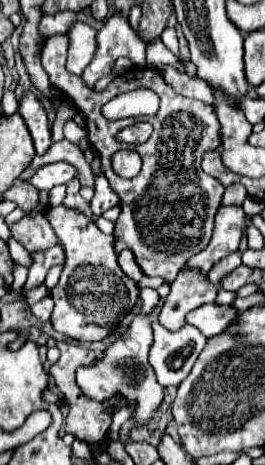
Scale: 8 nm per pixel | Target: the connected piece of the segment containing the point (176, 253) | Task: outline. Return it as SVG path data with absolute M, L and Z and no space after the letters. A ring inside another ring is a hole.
M66 34L51 36L45 40L45 48L41 52L41 64L45 72L49 74L49 80L55 88L61 92L69 92L69 98L75 100L77 108L85 114L85 128L89 134L89 142L99 154L105 176L111 184L111 188L121 198L121 216L115 222L115 250L121 252L123 248L133 250L137 264L145 272L145 276L163 276L167 284L171 284L177 276L177 272L185 266L185 262L201 252L205 244L211 240L213 232L213 218L219 208L221 196L225 188L215 180L213 176L207 176L201 170L201 160L205 152L219 148L219 122L215 116L213 106L207 106L199 100L185 98L177 94L155 68L131 68L129 74L117 76L103 92L89 92L85 84L81 84L79 78L71 76L65 70L68 51L68 37ZM137 88L149 88L159 98L159 112L157 116L145 116L145 118L125 118L125 120L105 120L101 116L103 104L107 104L111 98L115 98L121 92L137 90ZM135 122L149 122L153 124L155 132L145 144L119 144L115 140L115 132L119 132L123 126L131 126ZM129 148L139 152L143 158L141 172L131 178L119 178L111 168L111 156L121 150Z

